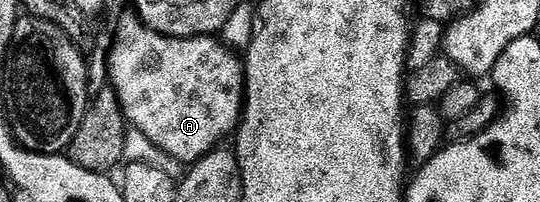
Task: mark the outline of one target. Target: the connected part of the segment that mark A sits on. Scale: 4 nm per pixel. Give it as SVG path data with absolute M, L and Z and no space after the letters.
M131 19L116 33L116 46L112 49L112 54L108 57L108 73L112 76L110 81L111 88L116 90L116 98L120 101L120 108L124 110L124 116L127 124L133 130L137 129L146 140L152 145L157 145L162 152L168 157L173 157L176 161L189 161L195 163L202 160L205 156L211 153L221 143L235 134L242 114L246 108L246 65L243 60L240 61L223 45L222 42L216 41L215 36L211 37L164 37L161 33L156 33L148 28L147 25L139 20Z

